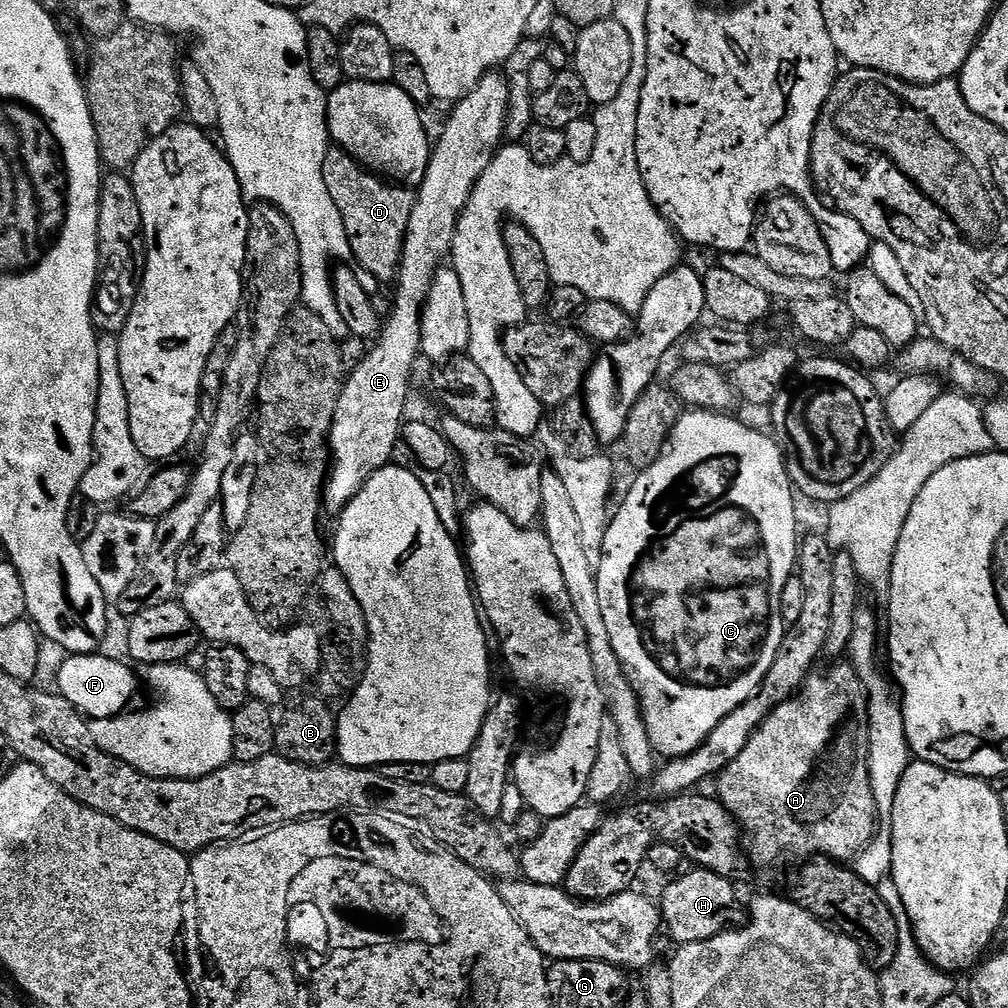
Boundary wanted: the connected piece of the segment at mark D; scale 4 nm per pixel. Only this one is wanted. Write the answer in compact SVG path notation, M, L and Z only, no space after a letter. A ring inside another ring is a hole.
M329 151L324 162L322 178L326 178L326 190L330 190L330 198L334 198L334 206L338 206L338 214L342 214L342 222L346 226L346 238L350 242L351 259L357 260L376 280L395 281L396 270L400 267L400 255L404 249L404 235L410 226L410 214L414 210L416 197L413 189L393 186L385 182L379 175L359 165L347 152Z

